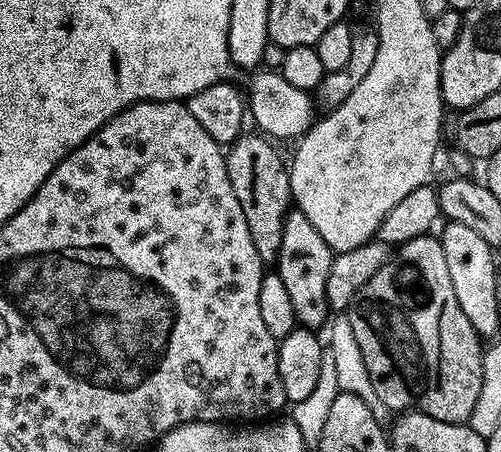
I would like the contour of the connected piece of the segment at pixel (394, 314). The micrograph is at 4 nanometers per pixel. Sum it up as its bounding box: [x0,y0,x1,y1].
[345,235,484,423]

